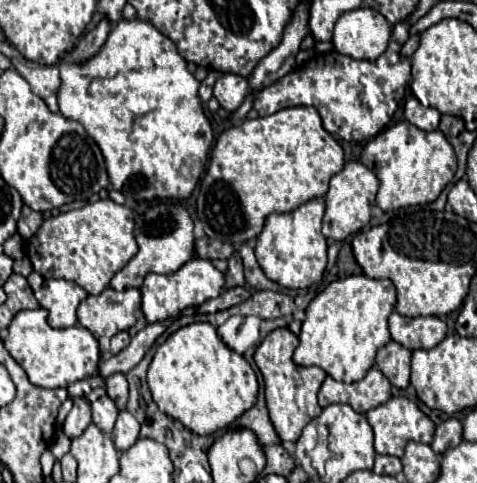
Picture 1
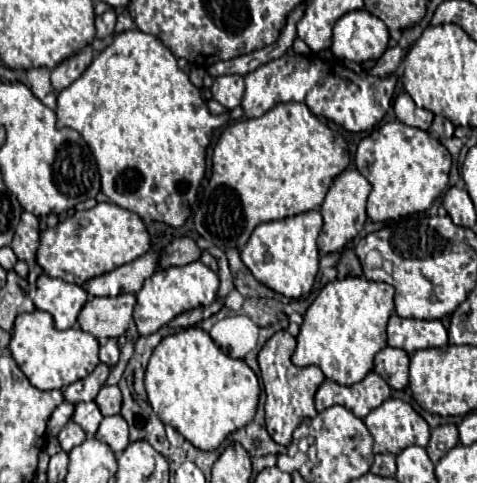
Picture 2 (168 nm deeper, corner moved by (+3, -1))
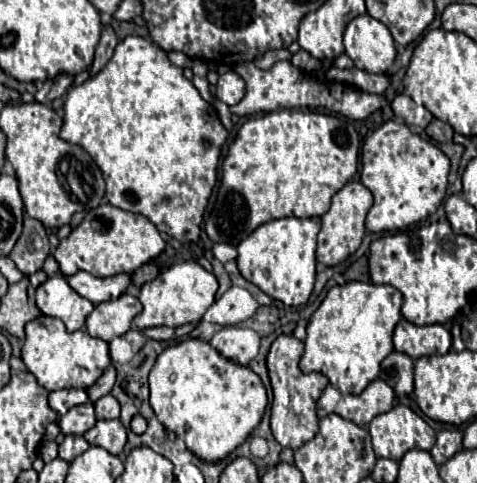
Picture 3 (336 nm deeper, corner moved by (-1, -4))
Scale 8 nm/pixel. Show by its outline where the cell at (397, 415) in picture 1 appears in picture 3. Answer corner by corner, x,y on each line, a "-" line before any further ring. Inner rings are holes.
395,405
391,411
377,415
369,425
369,433
373,437
375,455
387,457
387,459
393,459
393,461
399,461
411,449
429,451
435,443
435,431
415,411
411,411
405,405

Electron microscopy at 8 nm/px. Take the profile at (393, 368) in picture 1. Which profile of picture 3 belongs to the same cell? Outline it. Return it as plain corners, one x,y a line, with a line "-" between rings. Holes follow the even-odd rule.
389,353
381,363
379,379
389,383
395,393
409,395
413,391
413,359
405,353

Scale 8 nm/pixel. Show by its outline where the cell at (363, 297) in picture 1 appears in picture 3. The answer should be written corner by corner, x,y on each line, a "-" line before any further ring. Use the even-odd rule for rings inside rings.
351,281
345,285
337,285
329,289
327,297
319,305
319,309
311,315
307,325
307,339
305,339
305,353
299,361
299,369
303,373
319,371
327,375
329,383
337,387
341,393
361,393
373,379
379,375
381,361
393,351
393,329
401,319
401,293
391,285
373,285

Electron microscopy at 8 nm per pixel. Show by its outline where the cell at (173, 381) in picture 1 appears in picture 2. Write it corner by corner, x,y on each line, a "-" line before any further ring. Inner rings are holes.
193,326
161,340
145,372
145,390
153,412
199,450
215,450
223,440
249,424
259,404
259,382
243,362
223,354
211,336

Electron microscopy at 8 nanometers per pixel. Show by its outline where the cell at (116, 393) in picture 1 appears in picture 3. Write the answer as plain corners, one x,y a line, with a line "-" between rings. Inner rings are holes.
111,393
103,395
93,405
95,405
97,419
117,419
119,417
119,401

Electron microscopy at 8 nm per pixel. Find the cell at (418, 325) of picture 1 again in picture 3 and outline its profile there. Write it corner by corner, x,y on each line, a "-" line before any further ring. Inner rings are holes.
401,319
393,333
393,345
411,359
423,355
445,355
451,349
451,333
443,325
419,327

